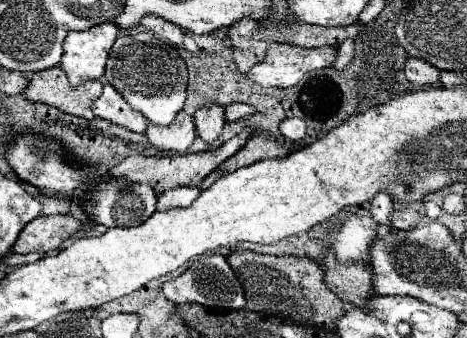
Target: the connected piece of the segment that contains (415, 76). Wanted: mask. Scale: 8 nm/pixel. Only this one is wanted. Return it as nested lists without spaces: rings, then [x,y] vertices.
[[[412,57],[404,65],[404,73],[410,83],[420,85],[420,87],[436,87],[440,81],[440,71],[436,67]]]

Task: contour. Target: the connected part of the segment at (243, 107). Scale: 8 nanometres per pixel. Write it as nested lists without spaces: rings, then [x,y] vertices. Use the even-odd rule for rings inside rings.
[[[230,103],[226,107],[226,121],[228,123],[234,123],[234,121],[244,119],[244,117],[250,117],[254,113],[256,113],[256,109],[252,105],[246,105],[246,103]]]

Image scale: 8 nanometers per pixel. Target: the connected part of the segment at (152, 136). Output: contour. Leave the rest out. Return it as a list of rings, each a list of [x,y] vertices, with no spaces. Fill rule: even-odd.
[[[180,111],[176,119],[168,127],[158,127],[158,125],[148,125],[146,137],[150,145],[158,151],[174,151],[174,153],[186,153],[192,141],[196,139],[196,129],[194,129],[194,119]]]

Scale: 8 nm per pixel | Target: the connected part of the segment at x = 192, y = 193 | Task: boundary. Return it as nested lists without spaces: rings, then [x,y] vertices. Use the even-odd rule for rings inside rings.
[[[178,187],[178,189],[164,191],[158,197],[158,211],[188,207],[198,195],[200,195],[200,189],[198,187]]]

